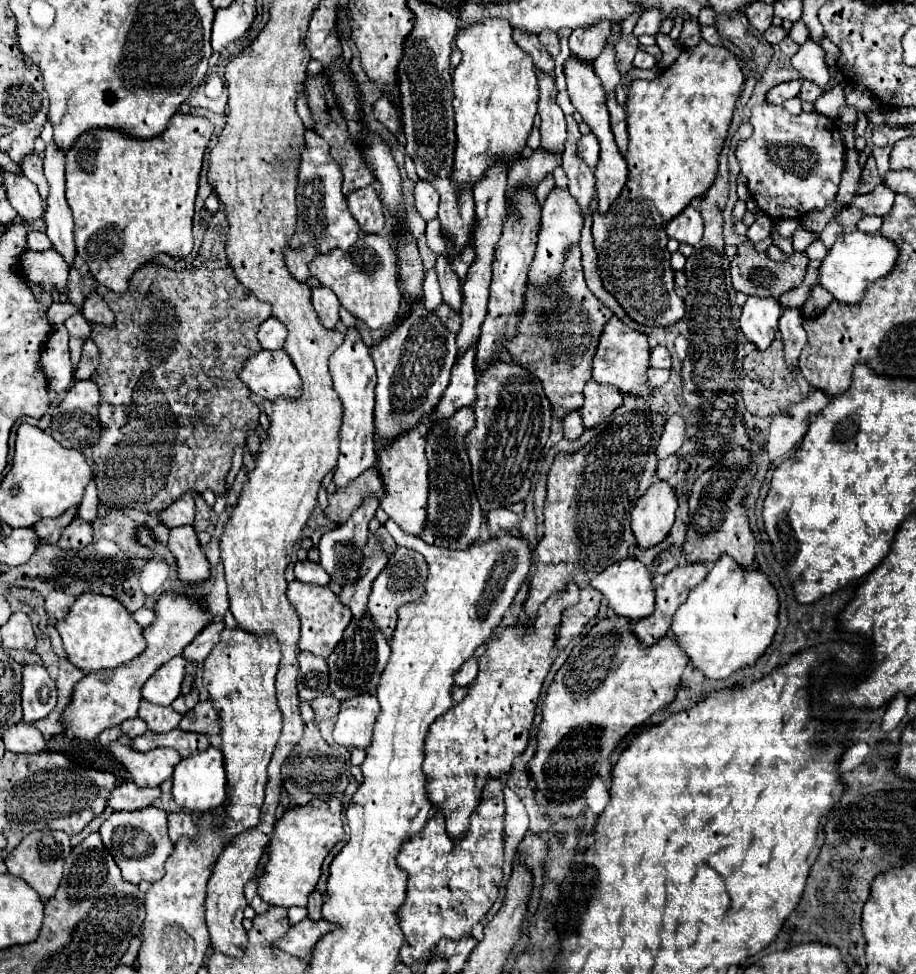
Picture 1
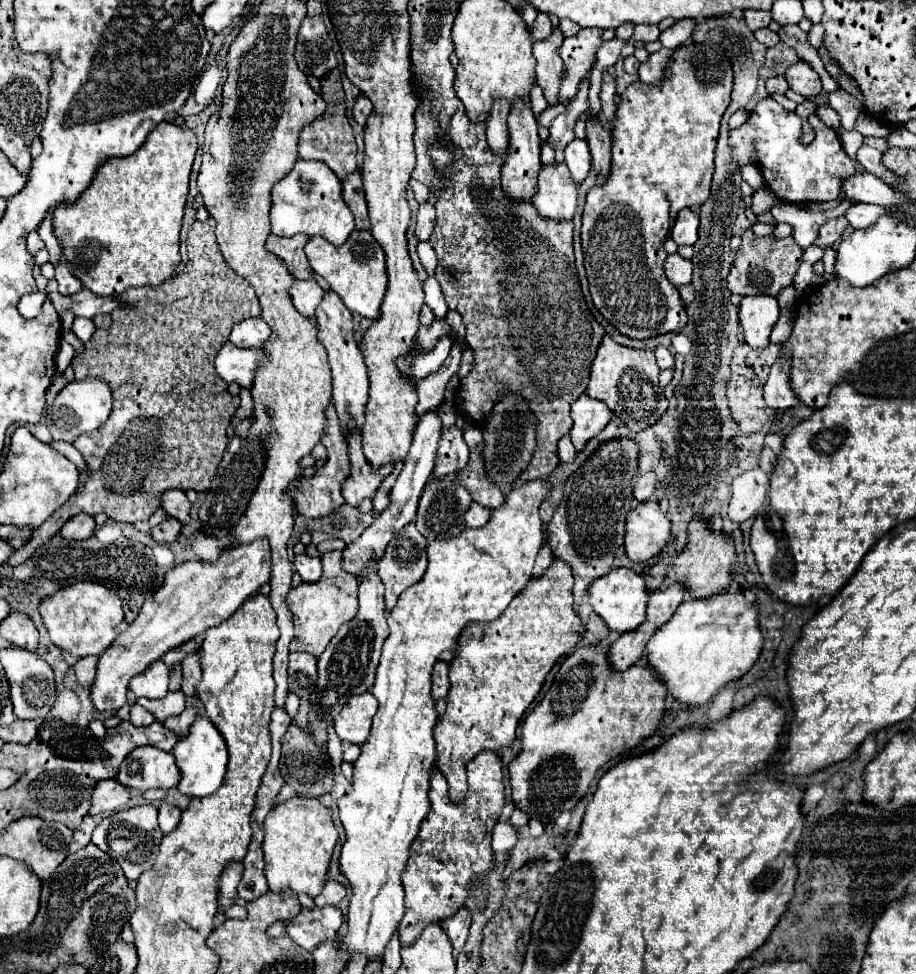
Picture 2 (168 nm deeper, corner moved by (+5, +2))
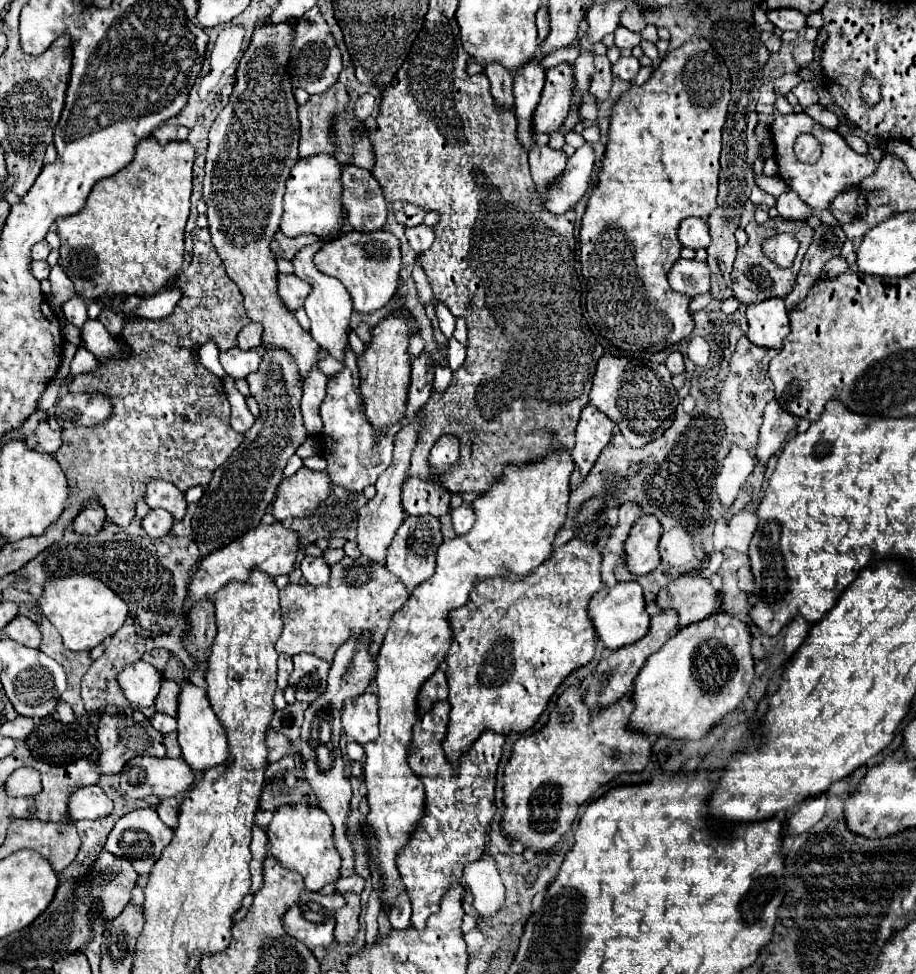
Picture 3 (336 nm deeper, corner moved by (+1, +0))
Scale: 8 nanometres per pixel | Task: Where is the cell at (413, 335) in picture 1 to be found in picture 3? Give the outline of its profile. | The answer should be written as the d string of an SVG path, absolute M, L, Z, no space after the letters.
M437 301L439 305L437 305L437 317L439 317L439 327L441 327L441 331L443 331L443 335L447 337L447 339L451 339L453 337L453 331L455 331L455 317L451 315L451 311L441 303L441 301Z

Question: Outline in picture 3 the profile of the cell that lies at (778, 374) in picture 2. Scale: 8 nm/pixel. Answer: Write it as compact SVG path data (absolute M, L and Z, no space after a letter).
M771 399L765 407L763 413L763 425L761 425L761 435L759 435L759 445L755 449L757 459L761 465L769 461L771 455L775 455L785 437L797 427L797 417L787 413L775 399Z

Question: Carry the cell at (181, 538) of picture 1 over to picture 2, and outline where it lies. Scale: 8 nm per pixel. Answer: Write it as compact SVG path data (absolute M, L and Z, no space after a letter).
M167 517L163 523L151 527L151 537L159 543L173 543L173 541L177 541L179 531L181 531L179 521L175 521L173 517Z

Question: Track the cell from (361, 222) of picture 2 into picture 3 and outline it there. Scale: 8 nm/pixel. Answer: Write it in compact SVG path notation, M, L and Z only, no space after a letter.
M357 165L343 167L343 207L347 211L347 223L355 231L377 231L385 225L387 205L379 183L371 171Z

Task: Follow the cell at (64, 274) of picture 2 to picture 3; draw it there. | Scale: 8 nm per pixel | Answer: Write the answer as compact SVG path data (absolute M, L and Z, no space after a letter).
M73 295L65 305L63 305L63 315L69 323L73 323L75 327L81 329L81 325L87 321L87 309L85 309L85 301L79 295Z

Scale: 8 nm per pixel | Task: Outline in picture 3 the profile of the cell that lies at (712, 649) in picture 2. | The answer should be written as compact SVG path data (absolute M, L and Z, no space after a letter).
M721 611L711 617L681 627L657 653L649 655L639 671L633 687L635 711L631 715L631 727L639 731L663 733L673 739L701 739L725 713L733 711L747 695L753 681L755 659L751 655L749 627L735 617Z

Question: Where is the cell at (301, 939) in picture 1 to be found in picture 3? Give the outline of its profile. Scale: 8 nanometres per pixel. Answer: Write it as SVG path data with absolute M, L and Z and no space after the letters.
M305 889L299 903L285 913L285 925L309 949L329 947L333 941L335 913L343 903L343 895L319 895Z

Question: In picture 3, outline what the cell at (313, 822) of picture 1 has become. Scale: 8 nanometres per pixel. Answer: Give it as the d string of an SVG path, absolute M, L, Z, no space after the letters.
M301 803L279 807L267 829L267 849L285 869L297 871L309 891L319 891L339 879L341 857L333 843L333 825L321 807Z

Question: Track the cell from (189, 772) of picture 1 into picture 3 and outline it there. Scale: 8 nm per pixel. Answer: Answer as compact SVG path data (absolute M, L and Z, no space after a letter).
M191 683L181 685L181 695L179 695L179 713L177 713L177 731L179 731L179 745L183 751L185 763L195 771L195 773L205 773L213 767L227 765L229 763L229 745L227 745L227 731L215 711L211 709L211 703L207 699L205 689L199 689Z

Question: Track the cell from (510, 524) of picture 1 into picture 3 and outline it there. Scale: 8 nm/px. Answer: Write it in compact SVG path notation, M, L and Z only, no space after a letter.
M463 503L461 507L451 511L451 519L453 519L453 529L457 531L457 535L463 535L463 533L467 533L473 527L475 511L473 511L471 505Z

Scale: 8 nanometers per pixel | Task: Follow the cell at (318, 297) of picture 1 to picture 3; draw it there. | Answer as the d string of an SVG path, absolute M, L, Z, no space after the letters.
M279 275L279 295L291 311L297 311L305 305L305 299L311 293L311 285L297 275Z

